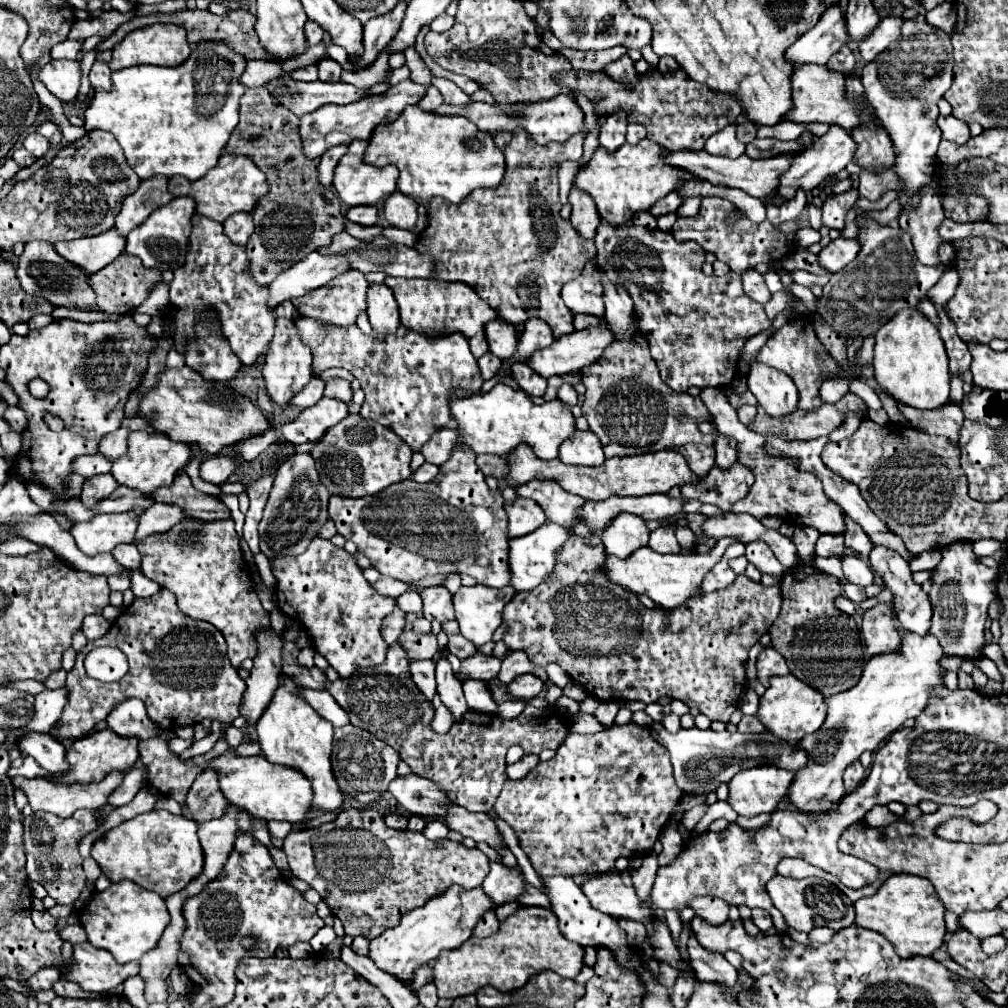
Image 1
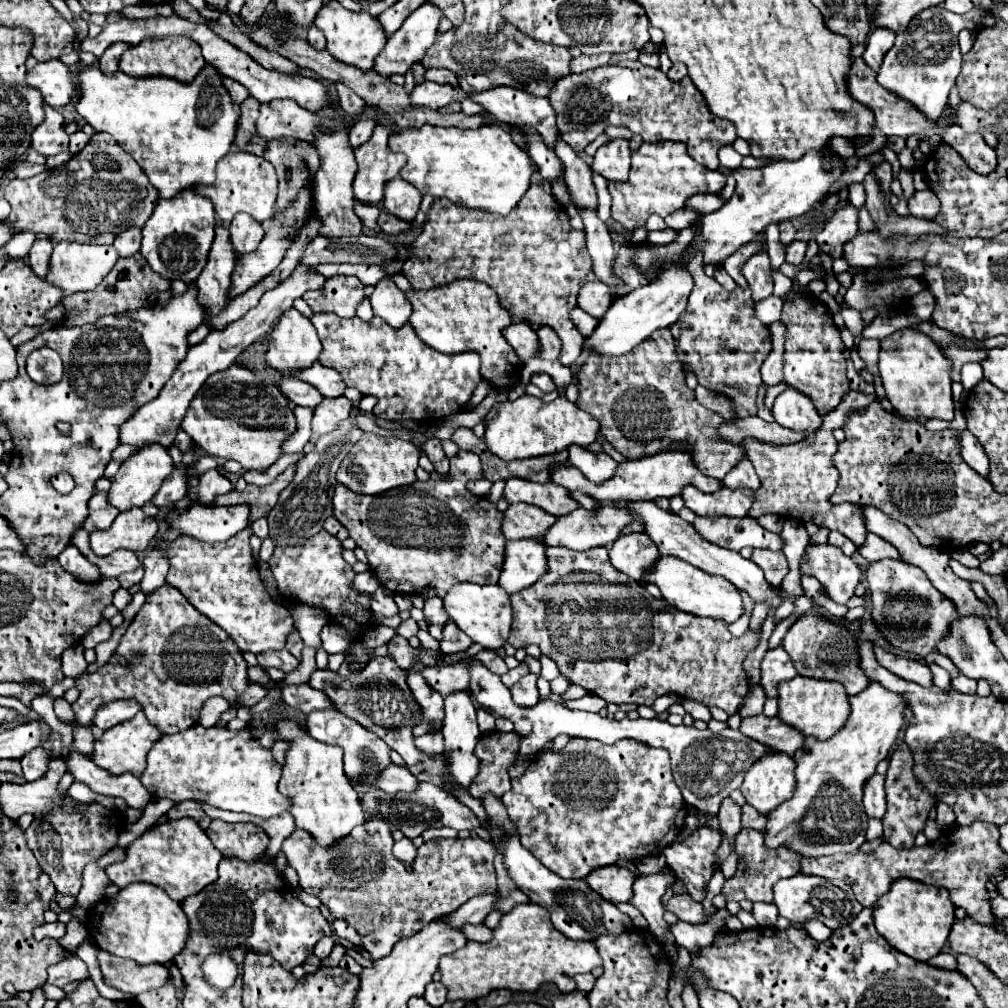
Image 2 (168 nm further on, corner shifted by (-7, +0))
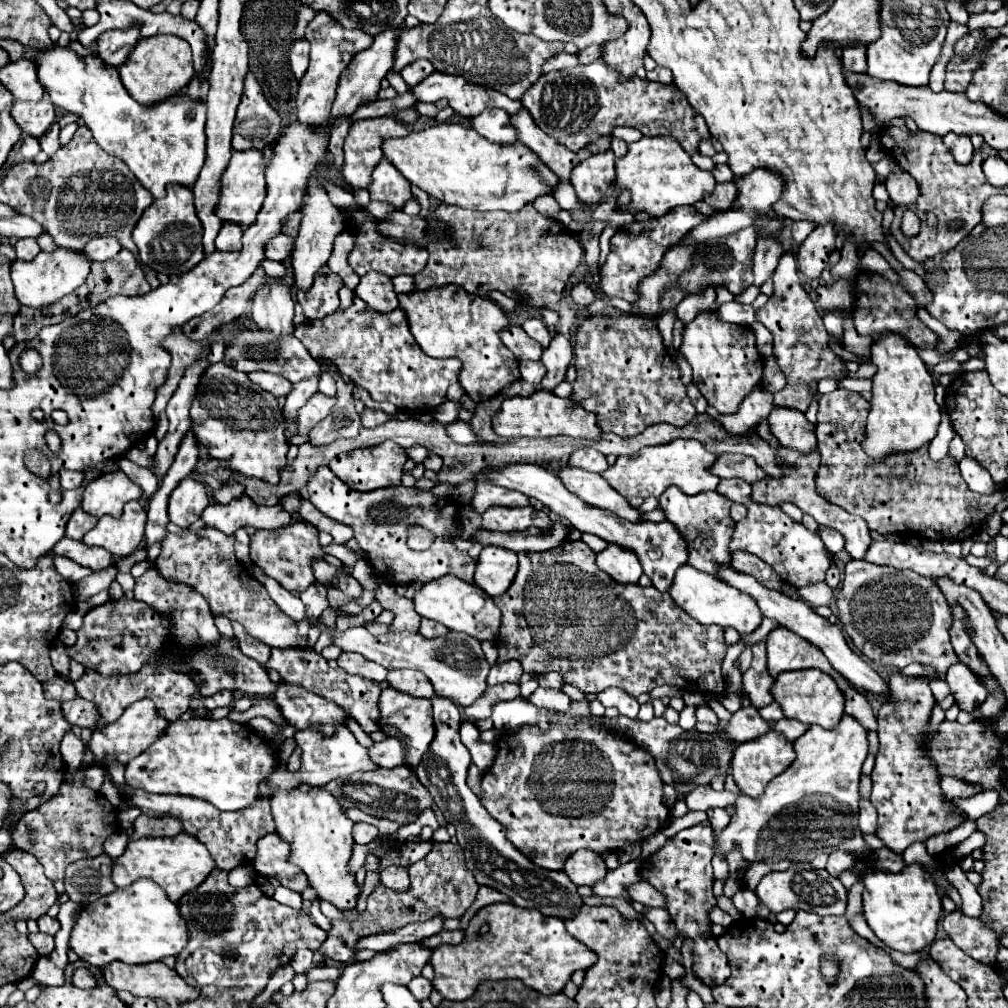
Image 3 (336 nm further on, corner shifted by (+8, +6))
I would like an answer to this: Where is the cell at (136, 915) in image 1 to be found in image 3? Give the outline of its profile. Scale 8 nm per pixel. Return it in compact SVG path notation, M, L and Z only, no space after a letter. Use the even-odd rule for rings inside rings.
M139 879L137 883L125 889L115 889L103 899L97 899L83 907L73 925L69 949L73 949L79 959L95 967L105 967L111 961L145 965L171 955L179 955L187 941L187 925L179 913L177 903L169 901L165 891L157 883L149 879Z

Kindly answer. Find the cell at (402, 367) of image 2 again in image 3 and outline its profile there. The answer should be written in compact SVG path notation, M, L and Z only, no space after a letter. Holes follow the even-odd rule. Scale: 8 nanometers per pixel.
M355 297L355 303L349 309L339 309L325 319L299 325L295 329L297 339L305 343L313 357L333 361L347 379L367 389L375 401L389 401L401 411L431 411L441 405L447 399L447 387L457 383L461 361L425 355L411 337L403 309L397 307L391 313L379 313L361 303L363 301ZM399 317L401 323L397 323Z

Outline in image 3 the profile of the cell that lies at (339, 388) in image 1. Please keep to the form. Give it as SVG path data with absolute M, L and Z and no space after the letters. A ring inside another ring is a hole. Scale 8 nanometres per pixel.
M239 331L229 347L225 349L225 357L223 361L243 373L253 373L253 371L269 371L269 373L277 373L283 375L285 379L289 379L291 383L297 383L301 379L307 379L309 375L319 375L319 363L317 359L307 351L307 347L295 337L295 335L273 335L269 331Z

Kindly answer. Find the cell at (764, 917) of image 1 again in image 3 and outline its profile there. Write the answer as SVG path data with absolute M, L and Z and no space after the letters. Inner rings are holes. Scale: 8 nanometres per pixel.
M739 889L733 897L731 897L733 905L737 907L739 913L743 913L745 917L755 917L755 911L757 911L757 905L759 905L759 899L753 891L749 889Z

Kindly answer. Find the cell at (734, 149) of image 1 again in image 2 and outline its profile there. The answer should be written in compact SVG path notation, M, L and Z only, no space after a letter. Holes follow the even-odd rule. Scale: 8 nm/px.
M724 145L720 151L718 151L718 157L720 157L720 167L724 169L736 169L740 167L742 163L742 155L734 149L734 145Z

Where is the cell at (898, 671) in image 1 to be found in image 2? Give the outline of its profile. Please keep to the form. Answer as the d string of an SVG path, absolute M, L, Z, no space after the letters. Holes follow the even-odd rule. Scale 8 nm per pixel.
M870 681L870 685L858 695L852 695L848 703L850 717L840 733L828 741L806 737L802 747L796 749L794 761L798 787L788 801L768 815L764 837L768 847L792 845L792 849L796 847L802 853L802 857L820 857L848 853L866 841L864 833L868 815L862 807L862 785L894 747L904 727L908 701L902 693L888 691L878 681ZM806 835L812 835L812 839L806 839Z

